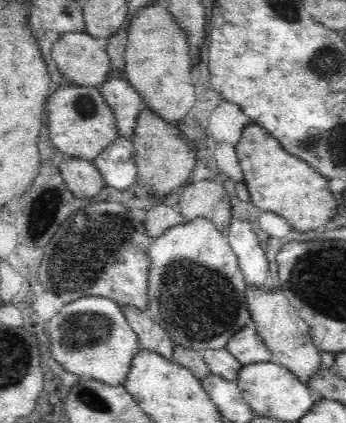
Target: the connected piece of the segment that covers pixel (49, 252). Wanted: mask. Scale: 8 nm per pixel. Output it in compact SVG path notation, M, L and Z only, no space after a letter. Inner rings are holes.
M101 201L97 205L91 203L81 207L79 211L73 211L63 223L60 223L59 229L52 235L47 247L44 247L41 269L37 272L39 277L36 278L47 291L59 295L65 304L93 295L111 299L120 306L133 305L141 310L148 310L149 257L145 249L152 240L154 239L145 231L144 223L141 223L135 215L131 215L125 205L109 201Z

